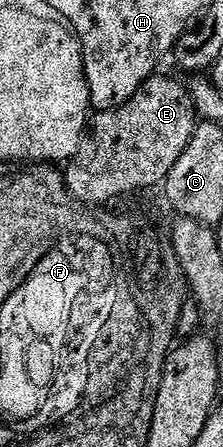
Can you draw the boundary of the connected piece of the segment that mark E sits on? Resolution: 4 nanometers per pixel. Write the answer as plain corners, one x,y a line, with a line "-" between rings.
154,75
121,107
116,107
114,110
96,112
94,114
86,134
89,143
87,143
85,151
81,153
81,158
77,159
77,165
71,167
71,171
69,171
69,181
71,181
71,185
68,190
72,192
74,200
85,205
97,205
93,203
107,203
117,197
119,197
119,199
126,198
127,194
129,194
129,189
135,189
135,187
141,187
141,185
147,185
147,183
153,183
153,181
159,181
164,184
165,180
167,180
170,175
171,169
178,163
179,157
186,151
186,147
190,145
190,141
193,139
198,123
199,115
195,110
195,99
192,92
188,91
183,84
175,79

